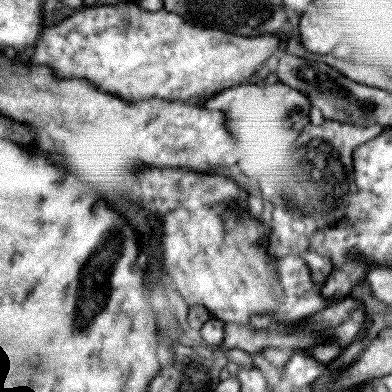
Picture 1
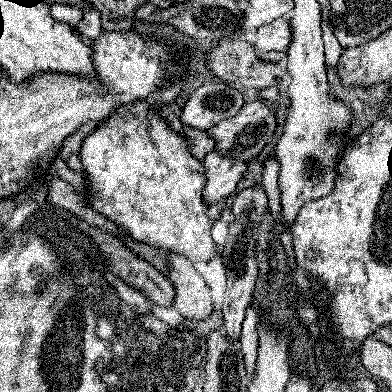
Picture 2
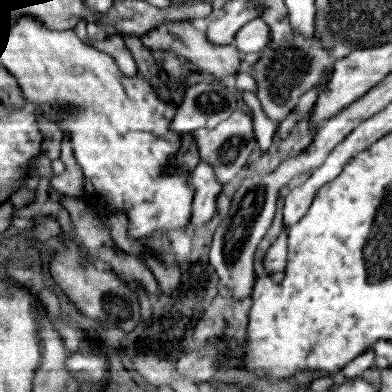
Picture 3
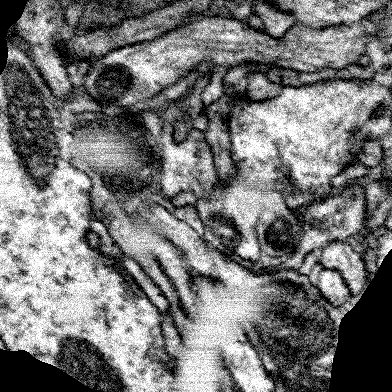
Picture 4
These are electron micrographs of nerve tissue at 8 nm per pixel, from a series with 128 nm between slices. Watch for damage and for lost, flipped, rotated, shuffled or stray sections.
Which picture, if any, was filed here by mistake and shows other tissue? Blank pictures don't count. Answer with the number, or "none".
none

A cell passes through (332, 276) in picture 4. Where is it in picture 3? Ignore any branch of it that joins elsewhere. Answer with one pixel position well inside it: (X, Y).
(250, 39)

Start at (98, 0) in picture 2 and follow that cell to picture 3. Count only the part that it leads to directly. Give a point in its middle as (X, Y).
(148, 69)

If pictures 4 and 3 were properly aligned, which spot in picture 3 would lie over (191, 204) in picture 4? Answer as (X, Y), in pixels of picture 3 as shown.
(205, 198)

